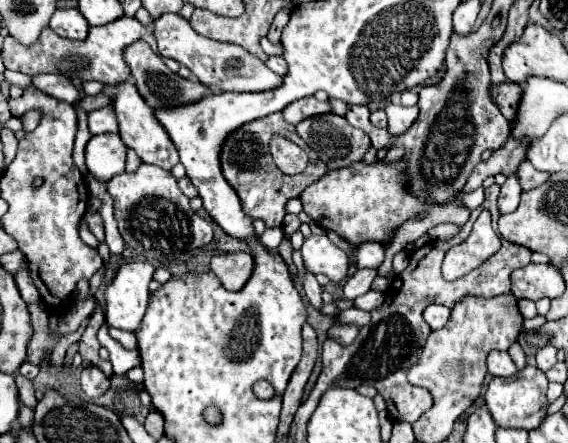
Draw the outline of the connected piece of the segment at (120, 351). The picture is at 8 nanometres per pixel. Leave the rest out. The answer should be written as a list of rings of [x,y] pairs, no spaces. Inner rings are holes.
[[[104,325],[98,333],[98,341],[110,351],[110,363],[112,363],[112,369],[116,375],[124,375],[128,373],[132,367],[138,367],[140,365],[140,359],[138,359],[138,351],[128,351],[124,349],[118,341],[114,341],[110,335],[108,335],[108,325]]]

